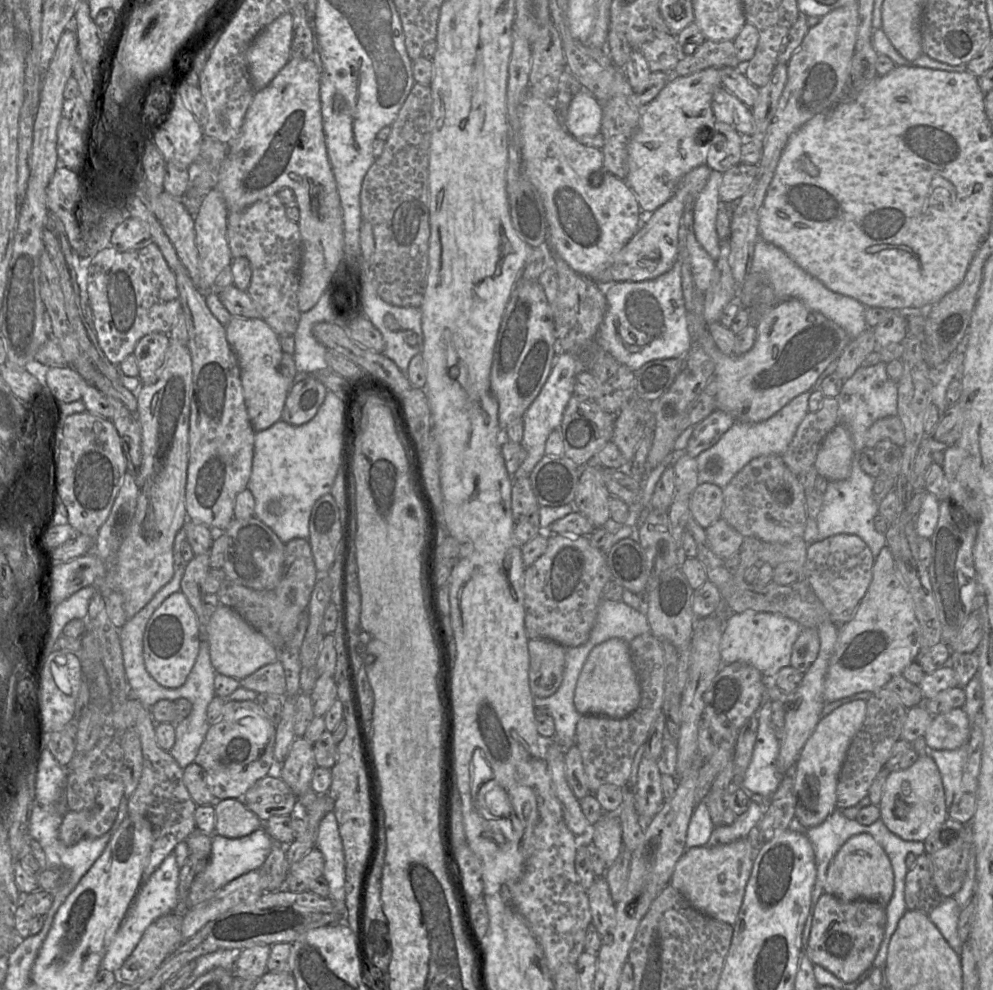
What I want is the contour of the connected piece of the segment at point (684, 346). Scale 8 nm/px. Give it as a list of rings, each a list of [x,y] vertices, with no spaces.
[[[677,259],[673,267],[661,276],[641,282],[617,282],[604,287],[607,310],[595,337],[595,342],[633,372],[649,361],[681,358],[689,351],[694,337],[688,326],[688,313],[682,290],[681,265]]]

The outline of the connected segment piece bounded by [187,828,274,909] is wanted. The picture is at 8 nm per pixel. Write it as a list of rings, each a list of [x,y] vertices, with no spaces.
[[[263,828],[241,838],[227,838],[216,833],[211,836],[211,854],[207,865],[194,877],[187,898],[187,909],[209,900],[221,887],[239,876],[252,870],[260,869],[268,857],[274,842]]]

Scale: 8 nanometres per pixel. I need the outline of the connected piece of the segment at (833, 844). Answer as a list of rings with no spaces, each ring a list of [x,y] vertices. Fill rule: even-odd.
[[[837,808],[823,823],[812,828],[802,826],[795,817],[789,823],[788,830],[806,836],[811,842],[816,864],[816,879],[811,894],[811,905],[801,938],[802,952],[810,935],[815,906],[824,893],[823,886],[828,866],[841,846],[852,836],[860,834],[861,828],[864,826],[867,825],[861,825],[855,819],[846,818]]]

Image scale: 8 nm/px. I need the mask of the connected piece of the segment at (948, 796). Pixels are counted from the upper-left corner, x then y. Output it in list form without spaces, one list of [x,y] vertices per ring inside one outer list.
[[[965,744],[955,750],[928,749],[928,755],[935,761],[940,772],[948,813],[948,808],[961,783],[968,757],[968,745]]]

